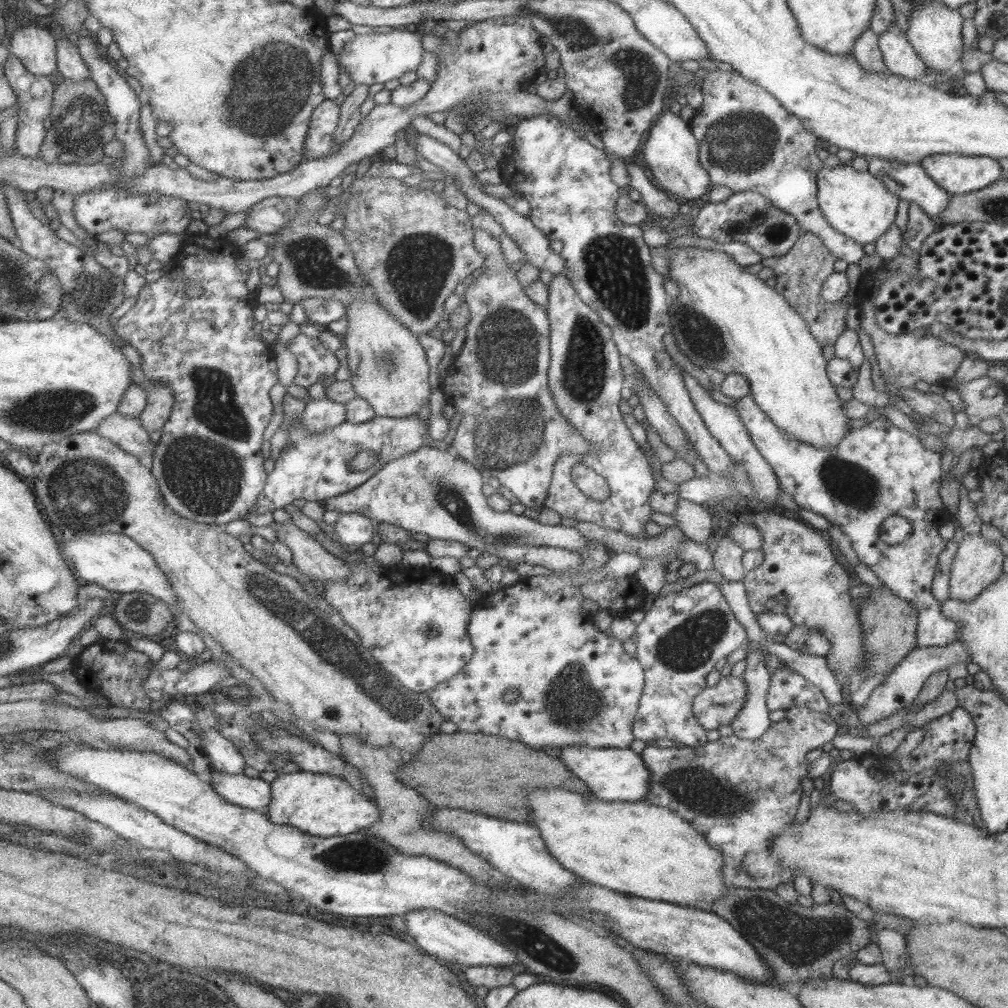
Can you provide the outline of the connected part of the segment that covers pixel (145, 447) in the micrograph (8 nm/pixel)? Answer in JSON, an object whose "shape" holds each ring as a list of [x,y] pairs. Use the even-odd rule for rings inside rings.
{"shape":[[[114,412],[110,417],[103,419],[94,431],[139,458],[154,456],[157,444],[151,444],[151,434],[143,428],[138,418]]]}

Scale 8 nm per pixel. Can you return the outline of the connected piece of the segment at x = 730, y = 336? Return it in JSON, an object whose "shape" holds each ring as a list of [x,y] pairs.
{"shape":[[[668,242],[664,244],[665,251],[669,251],[669,262],[667,262],[669,280],[672,280],[678,288],[678,293],[675,298],[669,302],[667,314],[669,319],[669,329],[673,334],[675,344],[679,352],[688,358],[688,361],[699,368],[704,369],[706,372],[719,371],[723,374],[735,373],[743,375],[749,381],[750,395],[754,398],[754,403],[759,407],[765,416],[776,424],[779,429],[802,443],[811,445],[812,447],[834,447],[839,442],[842,434],[845,434],[850,428],[847,425],[847,418],[842,411],[842,401],[837,398],[833,384],[827,378],[825,367],[826,362],[823,355],[821,355],[821,346],[817,343],[813,336],[809,333],[808,327],[805,325],[801,315],[798,315],[791,305],[781,296],[774,287],[769,287],[765,281],[759,279],[756,275],[750,274],[743,267],[739,266],[733,261],[731,256],[727,256],[720,248],[713,247],[712,249],[705,250],[705,248],[695,248],[695,246],[687,246],[686,248],[673,248]]]}

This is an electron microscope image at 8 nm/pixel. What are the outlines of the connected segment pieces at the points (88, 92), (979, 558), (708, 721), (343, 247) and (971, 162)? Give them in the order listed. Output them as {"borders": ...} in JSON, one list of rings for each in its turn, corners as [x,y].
{"borders":[[[[92,78],[81,82],[66,79],[56,87],[51,128],[41,146],[40,158],[46,163],[98,164],[105,156],[105,144],[116,138],[117,123],[111,114],[106,96]]],[[[965,533],[956,545],[956,551],[950,566],[949,594],[951,599],[968,603],[983,588],[989,586],[997,577],[1001,577],[1003,553],[997,544],[986,540],[981,533]]],[[[731,675],[721,677],[715,686],[705,686],[692,701],[694,717],[705,731],[715,730],[721,725],[731,724],[743,708],[747,686],[743,678]]],[[[319,189],[308,193],[301,200],[305,212],[299,214],[291,222],[291,226],[274,234],[276,241],[270,244],[270,256],[274,262],[281,265],[279,287],[290,303],[299,303],[303,299],[317,297],[334,298],[349,306],[350,302],[362,293],[360,290],[367,286],[367,281],[362,278],[363,272],[359,269],[357,258],[345,236],[341,231],[319,224],[318,216],[315,216],[317,211],[329,201],[329,196]]],[[[934,154],[923,157],[919,163],[927,176],[949,195],[967,194],[985,188],[998,179],[1000,171],[999,163],[988,156]]]]}

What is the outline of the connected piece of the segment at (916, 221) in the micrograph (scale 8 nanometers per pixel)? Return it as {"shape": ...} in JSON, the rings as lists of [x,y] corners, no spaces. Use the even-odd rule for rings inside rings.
{"shape":[[[911,203],[908,209],[907,224],[902,234],[902,242],[914,252],[918,252],[923,238],[938,228],[939,224],[934,218],[924,214],[917,204]]]}

